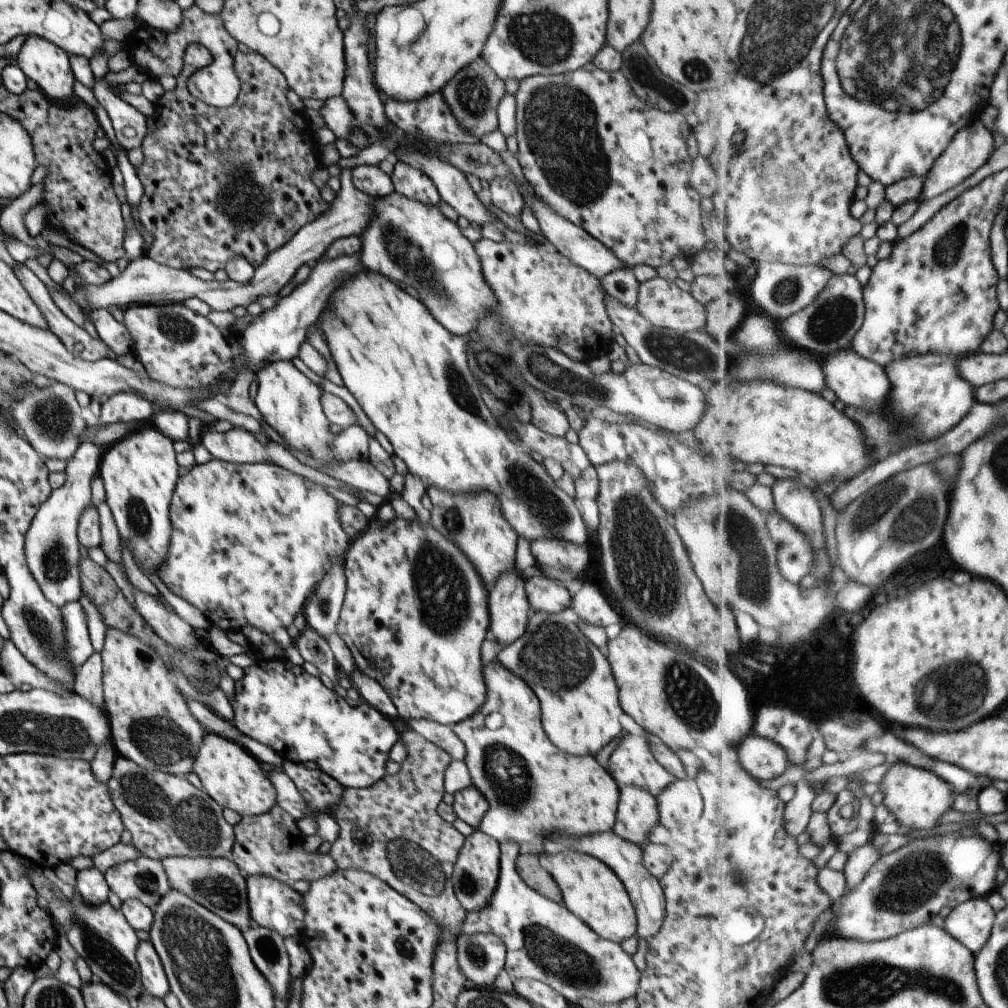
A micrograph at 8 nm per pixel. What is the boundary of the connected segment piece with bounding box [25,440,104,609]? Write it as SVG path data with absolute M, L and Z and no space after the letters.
M84 440L76 449L74 456L67 460L64 484L53 489L52 494L38 507L25 536L25 556L40 590L44 596L60 609L66 602L76 602L82 596L79 574L80 546L78 538L78 520L84 510L94 506L92 497L92 478L99 476L99 466L104 449L98 442Z

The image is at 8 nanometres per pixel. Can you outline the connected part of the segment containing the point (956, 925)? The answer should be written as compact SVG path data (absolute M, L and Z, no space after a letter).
M978 897L953 909L946 918L945 928L961 940L974 954L989 944L997 924L997 912L987 897Z

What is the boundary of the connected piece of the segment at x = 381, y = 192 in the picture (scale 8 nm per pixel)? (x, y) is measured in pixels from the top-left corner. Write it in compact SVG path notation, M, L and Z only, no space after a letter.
M378 165L355 166L352 172L354 186L372 199L381 199L395 191L391 176Z

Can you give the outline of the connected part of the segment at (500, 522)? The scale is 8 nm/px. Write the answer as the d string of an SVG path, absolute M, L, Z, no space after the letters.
M428 487L426 492L433 504L430 524L459 546L490 591L501 574L514 567L519 538L512 525L507 522L502 509L499 508L499 502L496 502L494 494L474 491L470 491L470 494L450 494L446 490L436 490L434 487Z

